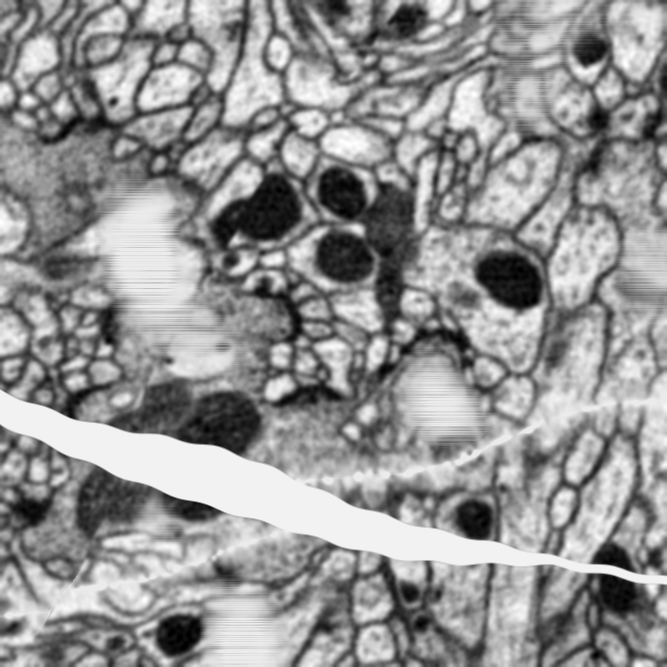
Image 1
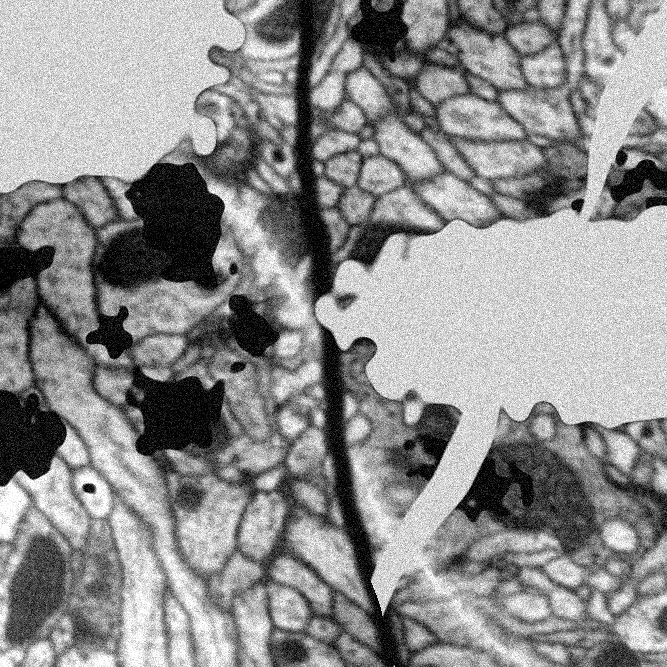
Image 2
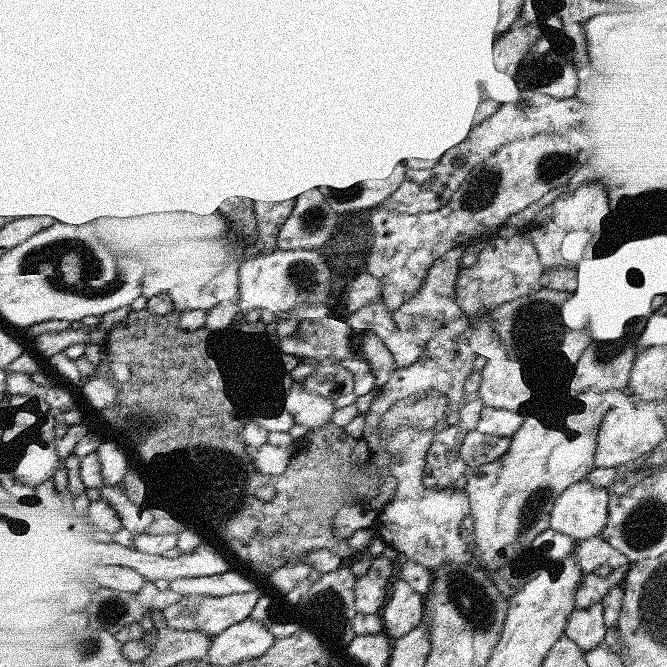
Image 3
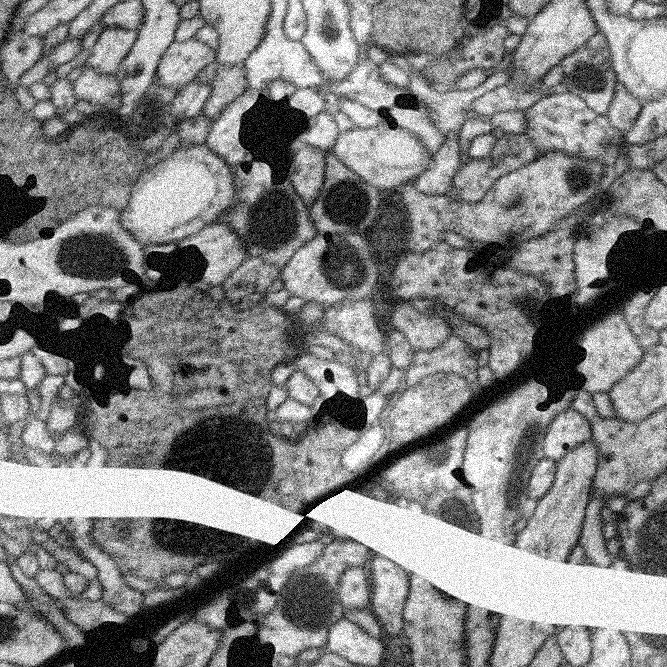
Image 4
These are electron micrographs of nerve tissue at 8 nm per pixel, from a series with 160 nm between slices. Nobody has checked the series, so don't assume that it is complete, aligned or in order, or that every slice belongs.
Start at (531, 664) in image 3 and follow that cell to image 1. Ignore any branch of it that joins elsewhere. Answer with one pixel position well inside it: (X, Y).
(603, 503)

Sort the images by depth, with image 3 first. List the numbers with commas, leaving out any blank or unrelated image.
3, 4, 1, 2

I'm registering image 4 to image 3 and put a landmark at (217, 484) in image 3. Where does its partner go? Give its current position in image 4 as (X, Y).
(238, 457)

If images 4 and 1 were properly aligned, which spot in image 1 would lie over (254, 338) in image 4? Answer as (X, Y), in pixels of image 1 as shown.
(246, 313)

